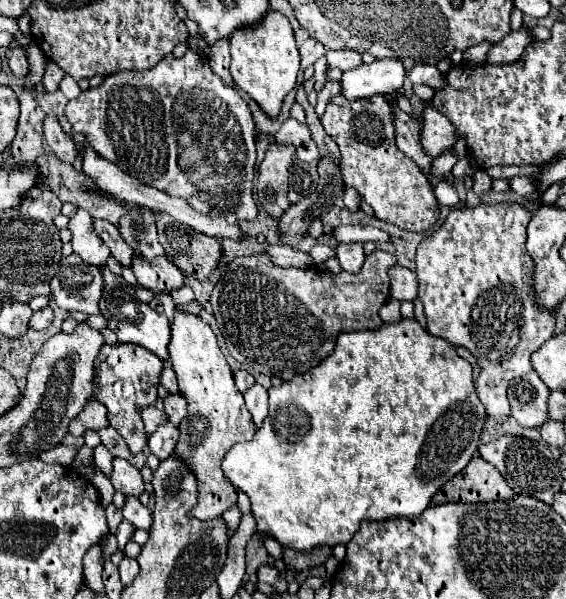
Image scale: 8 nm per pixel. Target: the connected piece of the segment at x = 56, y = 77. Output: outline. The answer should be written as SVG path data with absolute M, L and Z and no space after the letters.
M47 62L47 72L43 76L43 84L45 84L45 90L47 92L55 92L65 76L65 72L59 67L55 66L53 62Z

